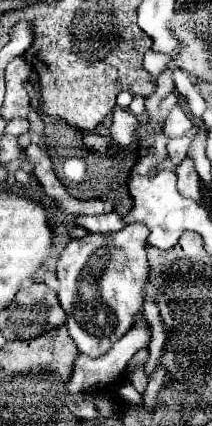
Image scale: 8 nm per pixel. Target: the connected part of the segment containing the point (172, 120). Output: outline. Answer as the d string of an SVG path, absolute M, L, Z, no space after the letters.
M175 105L175 107L169 111L169 115L167 115L167 119L165 119L165 125L163 125L165 137L167 137L167 139L183 137L183 135L187 135L191 129L193 129L191 119L185 115L185 111L183 111L179 105Z

